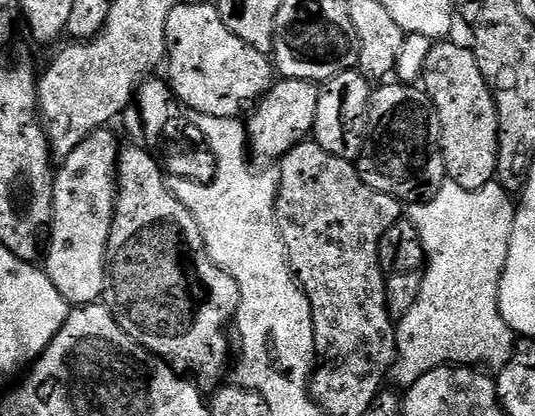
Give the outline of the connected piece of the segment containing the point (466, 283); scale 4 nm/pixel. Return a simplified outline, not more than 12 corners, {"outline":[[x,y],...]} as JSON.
{"outline":[[445,181],[406,208],[427,254],[389,379],[504,367],[516,204]]}

